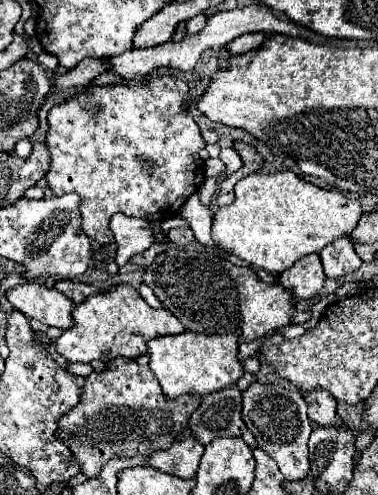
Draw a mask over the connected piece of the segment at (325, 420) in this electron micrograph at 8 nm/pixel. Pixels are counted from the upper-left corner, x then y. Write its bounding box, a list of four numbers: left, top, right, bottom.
[306,389,340,427]

